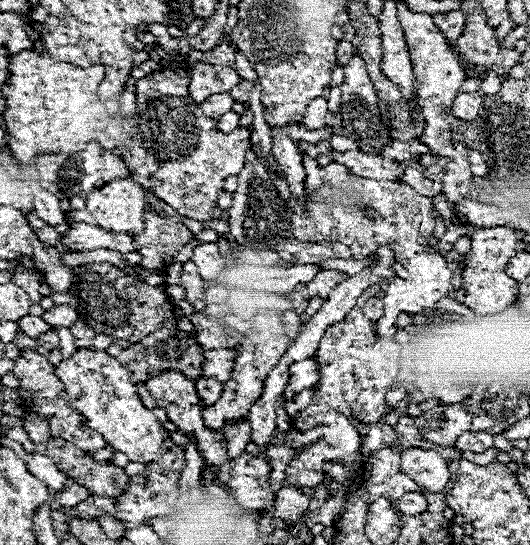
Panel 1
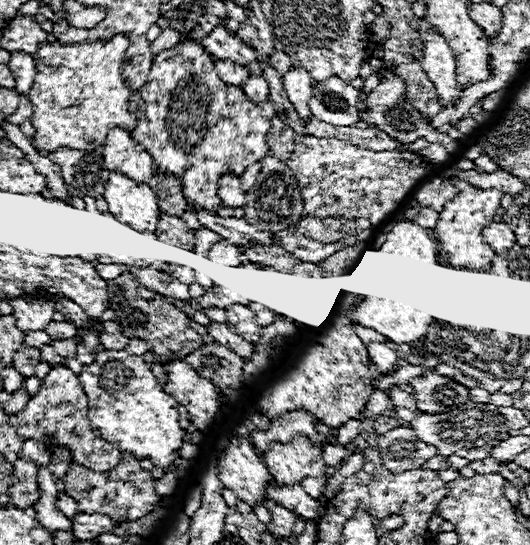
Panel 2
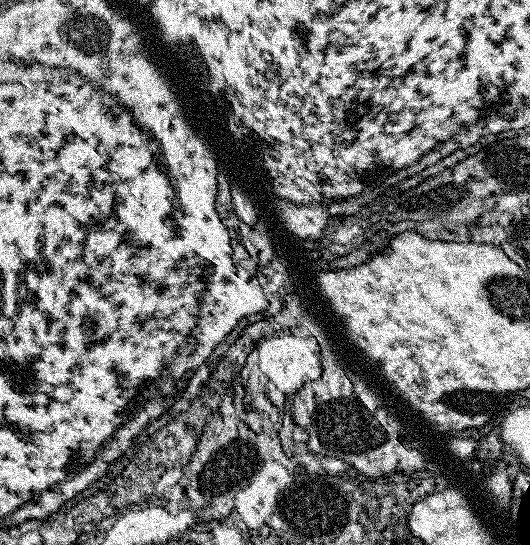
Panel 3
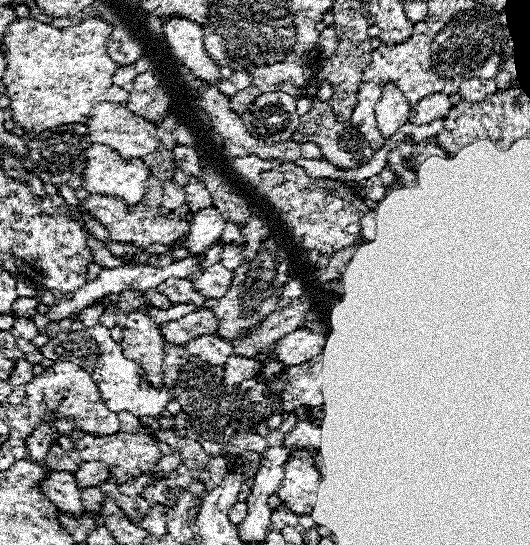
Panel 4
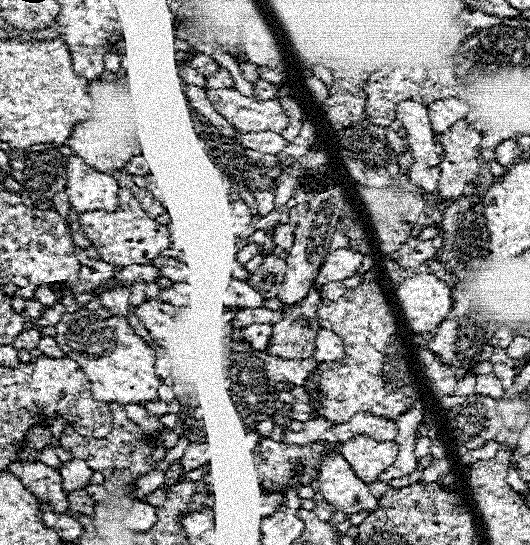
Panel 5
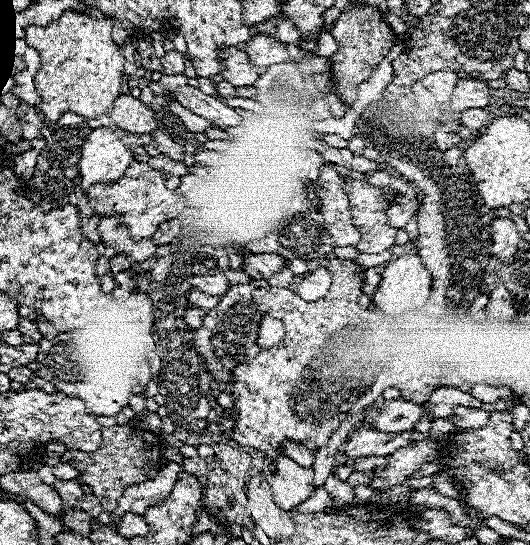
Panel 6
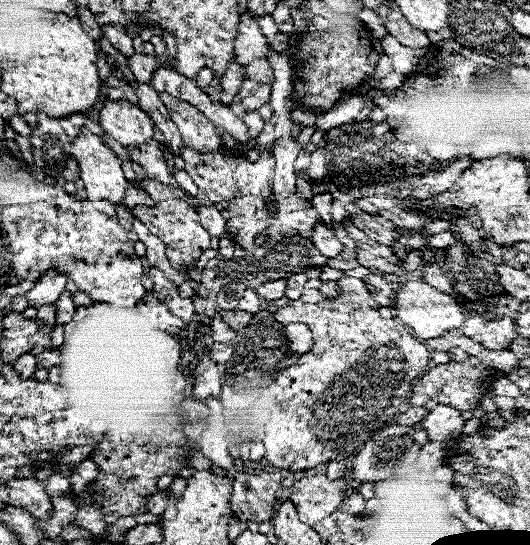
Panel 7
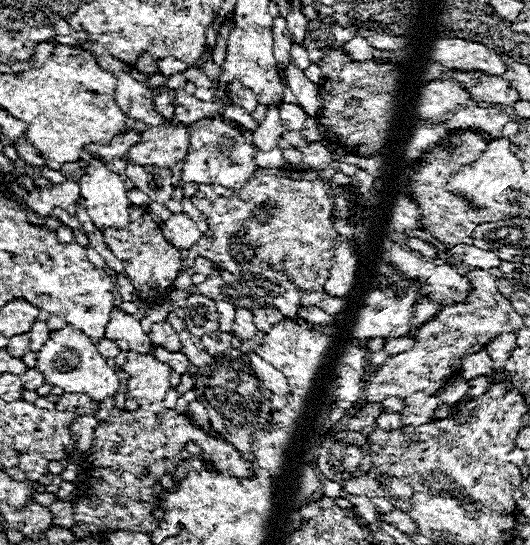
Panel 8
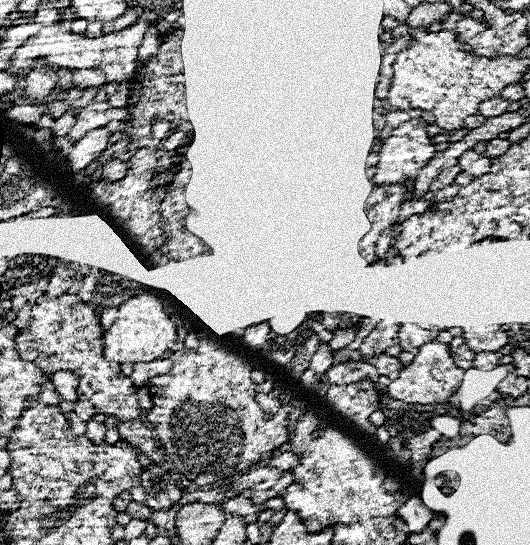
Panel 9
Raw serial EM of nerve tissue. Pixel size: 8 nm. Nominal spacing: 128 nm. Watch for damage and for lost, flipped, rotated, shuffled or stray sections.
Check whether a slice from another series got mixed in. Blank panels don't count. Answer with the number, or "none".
3

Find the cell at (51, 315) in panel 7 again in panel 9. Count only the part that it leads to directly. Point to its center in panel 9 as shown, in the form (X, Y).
(484, 363)

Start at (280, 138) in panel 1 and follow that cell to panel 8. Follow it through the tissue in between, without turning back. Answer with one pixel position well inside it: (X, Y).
(282, 39)

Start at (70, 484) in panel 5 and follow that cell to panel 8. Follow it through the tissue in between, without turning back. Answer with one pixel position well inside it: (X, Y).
(34, 519)

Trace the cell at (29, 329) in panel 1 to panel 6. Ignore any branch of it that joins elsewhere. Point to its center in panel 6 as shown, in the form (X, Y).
(30, 331)

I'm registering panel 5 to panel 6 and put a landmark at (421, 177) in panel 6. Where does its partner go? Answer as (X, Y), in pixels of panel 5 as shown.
(433, 200)

